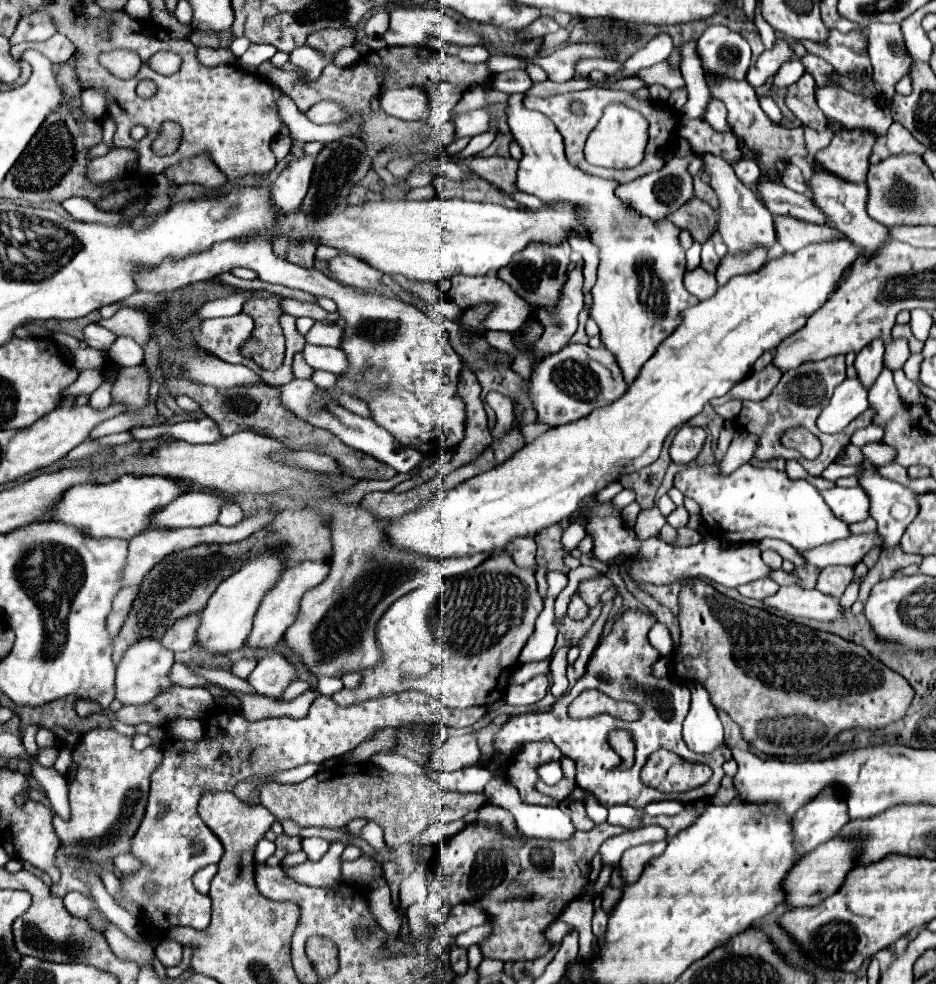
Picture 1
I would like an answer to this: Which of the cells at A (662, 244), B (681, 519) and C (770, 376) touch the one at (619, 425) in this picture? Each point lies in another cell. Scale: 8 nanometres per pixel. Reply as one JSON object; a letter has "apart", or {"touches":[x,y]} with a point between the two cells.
{"A":{"touches":[662,342]},"B":"apart","C":{"touches":[732,387]}}

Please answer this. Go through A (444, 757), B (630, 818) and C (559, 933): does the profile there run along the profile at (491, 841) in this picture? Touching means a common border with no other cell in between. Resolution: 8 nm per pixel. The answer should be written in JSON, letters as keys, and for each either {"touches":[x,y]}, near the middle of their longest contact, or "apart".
{"A":"apart","B":{"touches":[619,825]},"C":{"touches":[545,930]}}

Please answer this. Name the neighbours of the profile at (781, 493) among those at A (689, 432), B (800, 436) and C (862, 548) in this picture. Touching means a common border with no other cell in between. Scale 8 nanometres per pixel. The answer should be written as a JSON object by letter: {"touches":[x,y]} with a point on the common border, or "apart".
{"A":{"touches":[687,464]},"B":"apart","C":{"touches":[823,543]}}

